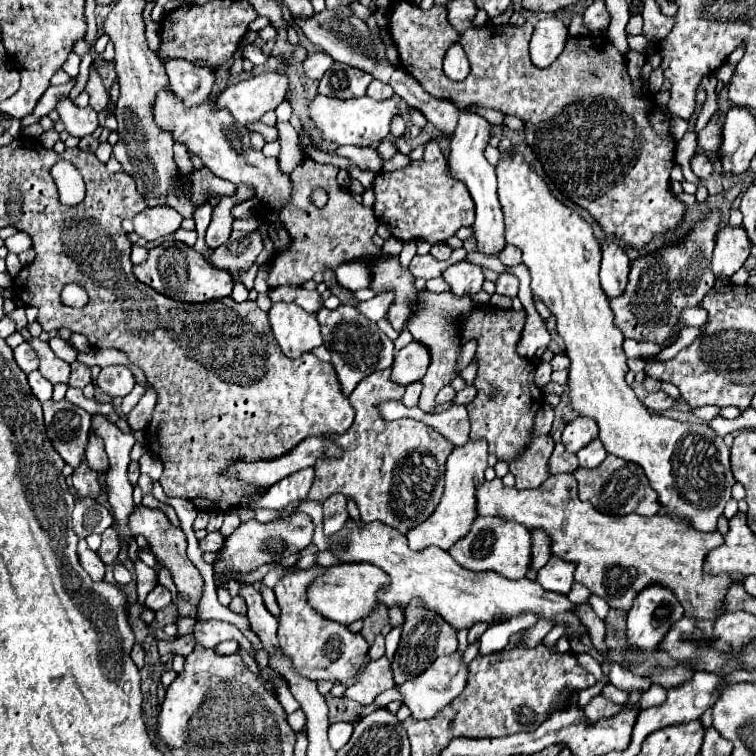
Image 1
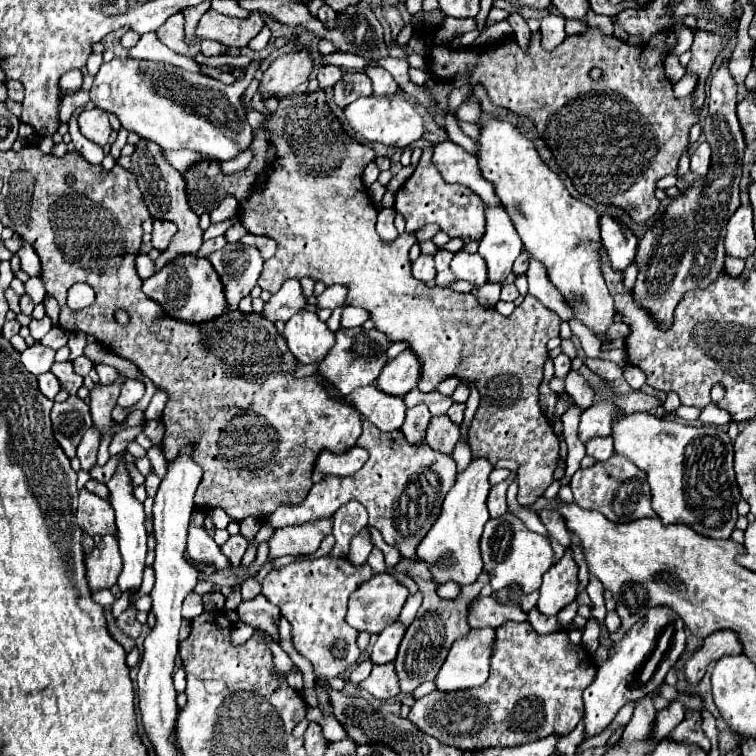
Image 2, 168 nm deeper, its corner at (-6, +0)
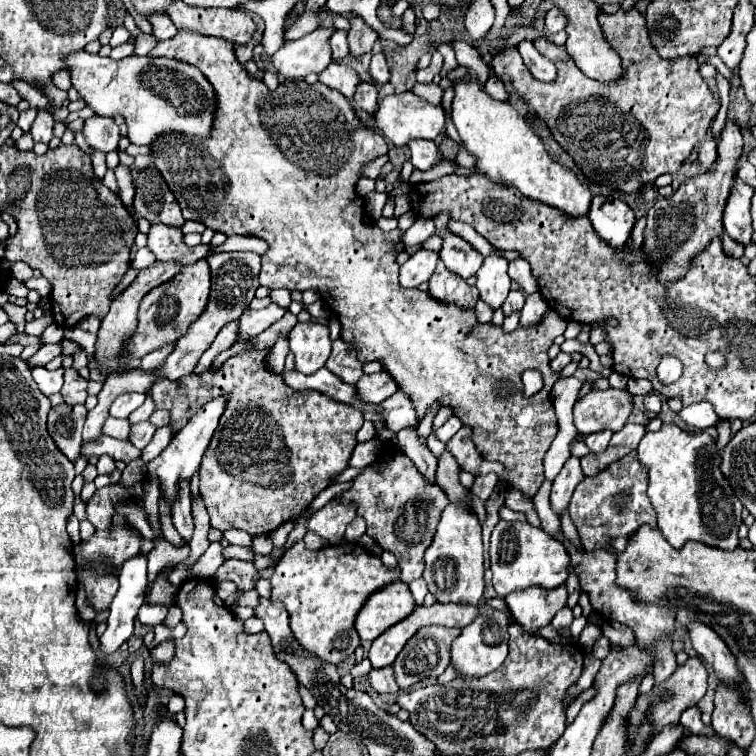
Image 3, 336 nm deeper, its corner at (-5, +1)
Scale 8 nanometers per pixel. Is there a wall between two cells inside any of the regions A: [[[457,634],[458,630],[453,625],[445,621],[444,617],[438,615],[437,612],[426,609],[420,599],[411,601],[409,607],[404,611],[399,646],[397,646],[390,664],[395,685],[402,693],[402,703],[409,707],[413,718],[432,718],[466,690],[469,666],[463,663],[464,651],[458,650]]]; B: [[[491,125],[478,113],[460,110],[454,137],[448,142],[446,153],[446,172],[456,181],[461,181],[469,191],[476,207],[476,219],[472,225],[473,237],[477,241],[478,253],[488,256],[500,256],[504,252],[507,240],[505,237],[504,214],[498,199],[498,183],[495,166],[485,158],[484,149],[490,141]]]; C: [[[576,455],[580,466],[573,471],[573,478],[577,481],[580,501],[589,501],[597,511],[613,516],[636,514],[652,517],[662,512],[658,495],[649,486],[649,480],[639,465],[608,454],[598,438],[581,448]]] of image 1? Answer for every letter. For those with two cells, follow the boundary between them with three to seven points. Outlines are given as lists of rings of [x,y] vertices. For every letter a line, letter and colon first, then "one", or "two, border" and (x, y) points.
A: two, border (457, 650), (440, 655), (417, 676), (409, 678), (397, 686)
B: one
C: two, border (608, 454), (593, 468), (580, 466)

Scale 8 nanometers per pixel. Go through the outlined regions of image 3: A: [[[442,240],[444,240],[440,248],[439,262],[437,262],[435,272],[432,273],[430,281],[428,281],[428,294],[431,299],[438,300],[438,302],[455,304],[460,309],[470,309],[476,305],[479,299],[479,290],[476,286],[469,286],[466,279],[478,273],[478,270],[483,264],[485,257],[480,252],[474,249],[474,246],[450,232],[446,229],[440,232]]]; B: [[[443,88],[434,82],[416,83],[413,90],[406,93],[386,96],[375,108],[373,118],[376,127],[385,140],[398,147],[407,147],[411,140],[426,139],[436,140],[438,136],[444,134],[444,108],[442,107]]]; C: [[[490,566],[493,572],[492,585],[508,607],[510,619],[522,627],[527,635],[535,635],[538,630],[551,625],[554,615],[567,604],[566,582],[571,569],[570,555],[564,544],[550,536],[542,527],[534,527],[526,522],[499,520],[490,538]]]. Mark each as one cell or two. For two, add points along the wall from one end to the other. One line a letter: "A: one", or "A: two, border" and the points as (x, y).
A: two, border (439, 261), (452, 271), (465, 279)
B: two, border (411, 92), (423, 97), (429, 103), (441, 105)
C: two, border (564, 585), (558, 585), (552, 589), (545, 589), (534, 585), (511, 591), (502, 598)

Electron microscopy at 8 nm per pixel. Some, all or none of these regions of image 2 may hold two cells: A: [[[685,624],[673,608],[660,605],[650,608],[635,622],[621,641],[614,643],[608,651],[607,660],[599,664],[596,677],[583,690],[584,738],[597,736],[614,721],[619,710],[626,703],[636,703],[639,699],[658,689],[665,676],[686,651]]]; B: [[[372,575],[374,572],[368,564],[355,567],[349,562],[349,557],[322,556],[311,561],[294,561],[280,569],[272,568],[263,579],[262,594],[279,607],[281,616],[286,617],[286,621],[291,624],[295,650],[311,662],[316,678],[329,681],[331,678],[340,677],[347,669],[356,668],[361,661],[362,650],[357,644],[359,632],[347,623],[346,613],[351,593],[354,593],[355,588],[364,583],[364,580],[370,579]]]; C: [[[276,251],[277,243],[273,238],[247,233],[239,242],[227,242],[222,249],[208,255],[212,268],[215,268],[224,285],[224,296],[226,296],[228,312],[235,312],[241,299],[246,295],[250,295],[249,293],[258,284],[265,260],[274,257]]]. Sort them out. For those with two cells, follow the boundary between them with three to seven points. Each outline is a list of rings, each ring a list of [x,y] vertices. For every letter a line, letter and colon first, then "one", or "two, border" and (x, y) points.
A: one
B: one
C: two, border (239, 241), (253, 245), (264, 261)

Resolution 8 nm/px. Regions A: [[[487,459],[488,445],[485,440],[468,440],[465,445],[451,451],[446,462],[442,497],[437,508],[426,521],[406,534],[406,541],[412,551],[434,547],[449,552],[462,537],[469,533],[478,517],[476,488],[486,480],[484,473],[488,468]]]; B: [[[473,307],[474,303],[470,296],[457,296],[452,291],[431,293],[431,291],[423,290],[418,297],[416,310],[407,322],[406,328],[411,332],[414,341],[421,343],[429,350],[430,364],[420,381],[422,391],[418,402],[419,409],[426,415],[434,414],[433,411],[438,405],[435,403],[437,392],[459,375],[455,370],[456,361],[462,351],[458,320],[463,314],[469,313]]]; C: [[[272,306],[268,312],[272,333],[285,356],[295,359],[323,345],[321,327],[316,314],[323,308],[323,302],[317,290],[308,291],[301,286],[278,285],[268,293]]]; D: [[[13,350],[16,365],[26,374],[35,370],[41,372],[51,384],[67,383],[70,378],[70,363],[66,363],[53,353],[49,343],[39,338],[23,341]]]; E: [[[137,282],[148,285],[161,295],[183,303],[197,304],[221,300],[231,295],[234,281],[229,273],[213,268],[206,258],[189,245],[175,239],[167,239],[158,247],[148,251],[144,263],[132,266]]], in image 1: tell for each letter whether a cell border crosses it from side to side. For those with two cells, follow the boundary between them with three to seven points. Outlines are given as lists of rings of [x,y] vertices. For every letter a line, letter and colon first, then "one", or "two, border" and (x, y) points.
A: one
B: one
C: two, border (272, 303), (277, 301), (296, 303), (315, 314)
D: two, border (28, 341), (38, 356), (38, 369)
E: one

